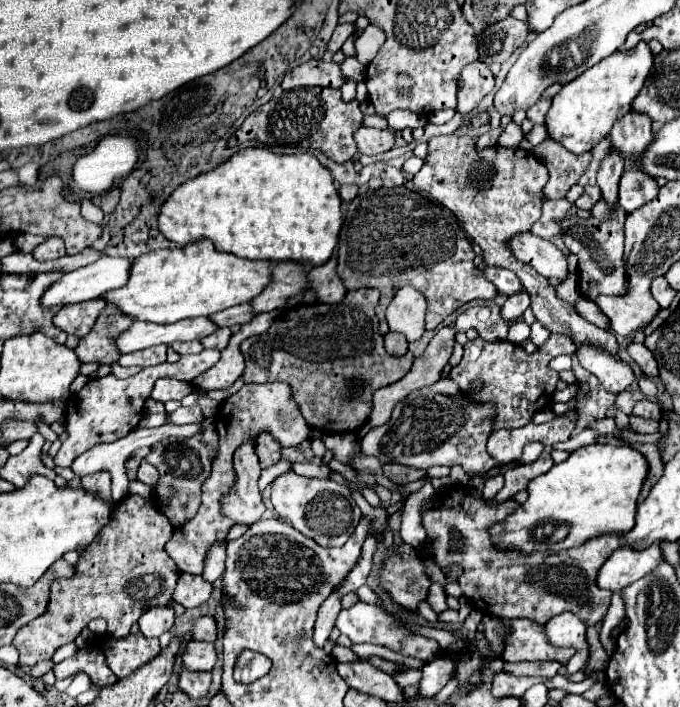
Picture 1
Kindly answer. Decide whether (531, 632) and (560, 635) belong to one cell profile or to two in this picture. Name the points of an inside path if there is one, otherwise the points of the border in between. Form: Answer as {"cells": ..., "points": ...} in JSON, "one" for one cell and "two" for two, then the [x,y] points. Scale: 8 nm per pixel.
{"cells":"two","points":[[544,624],[544,632],[546,633],[548,642],[550,644],[553,644],[555,647],[576,649],[578,651],[577,657]]}

